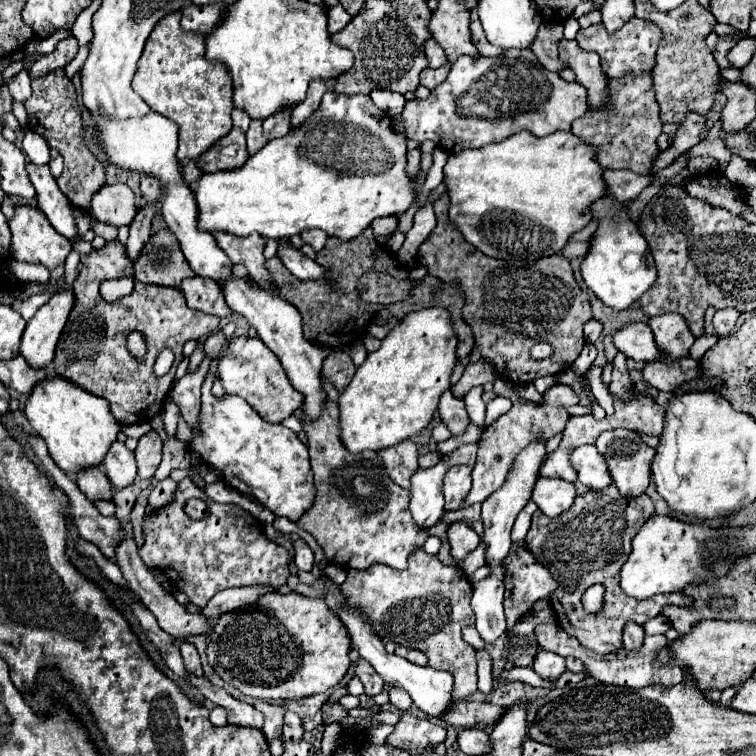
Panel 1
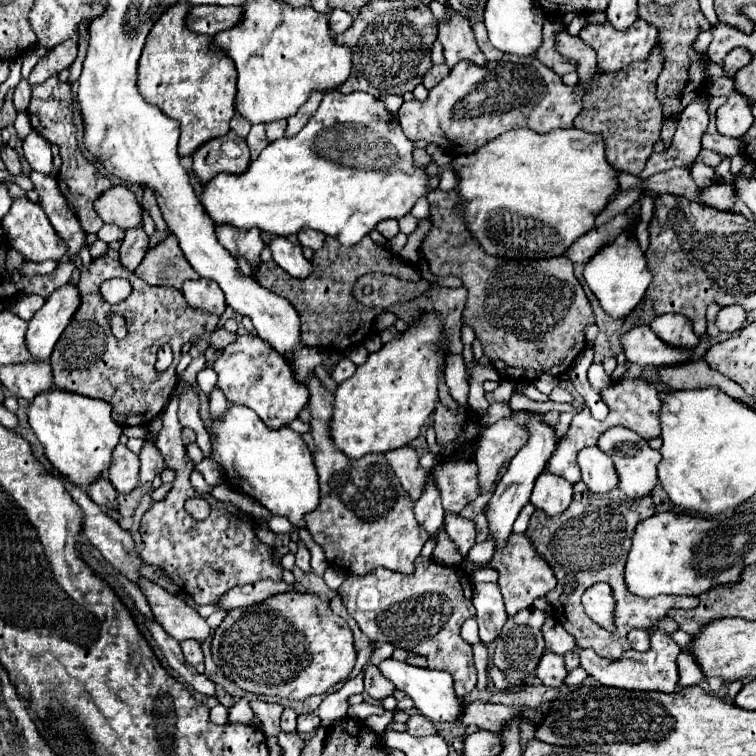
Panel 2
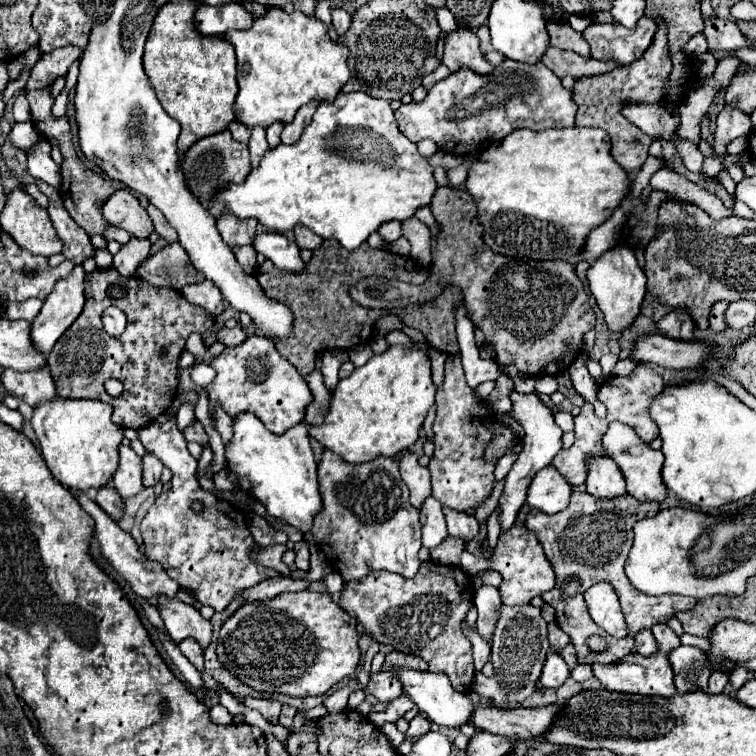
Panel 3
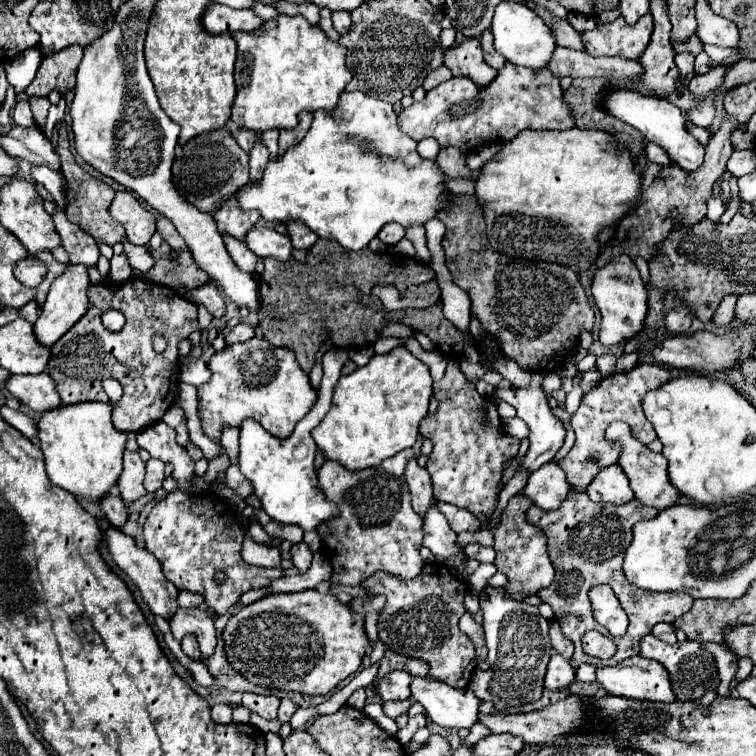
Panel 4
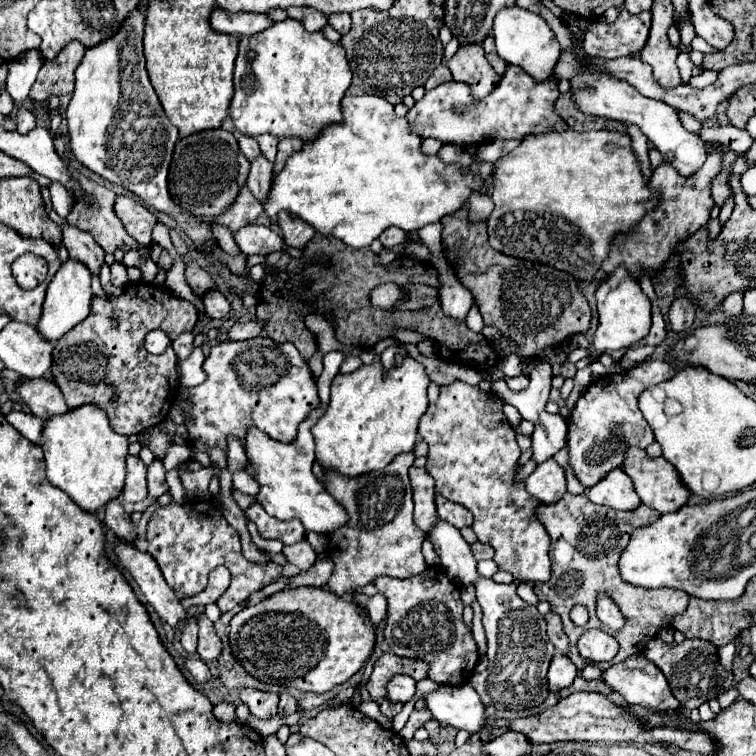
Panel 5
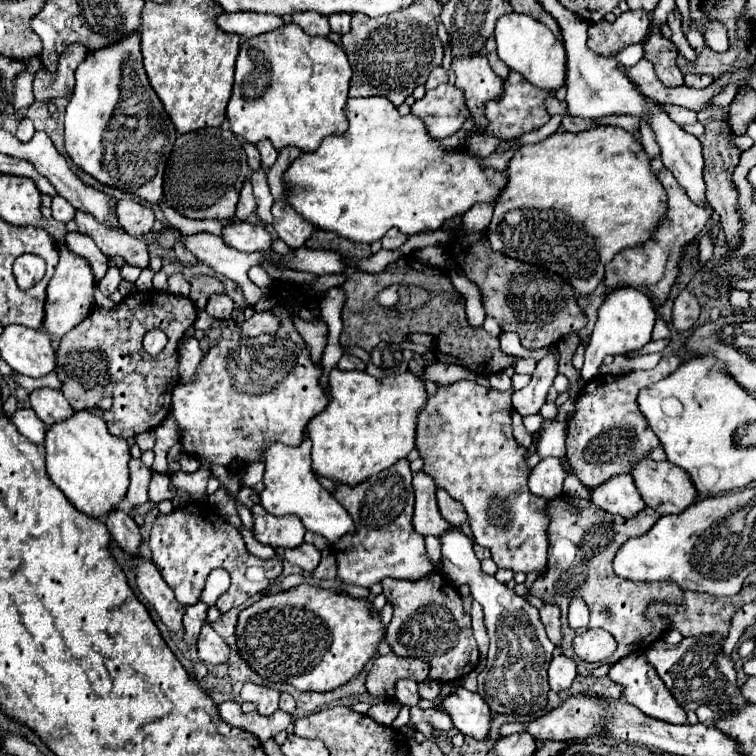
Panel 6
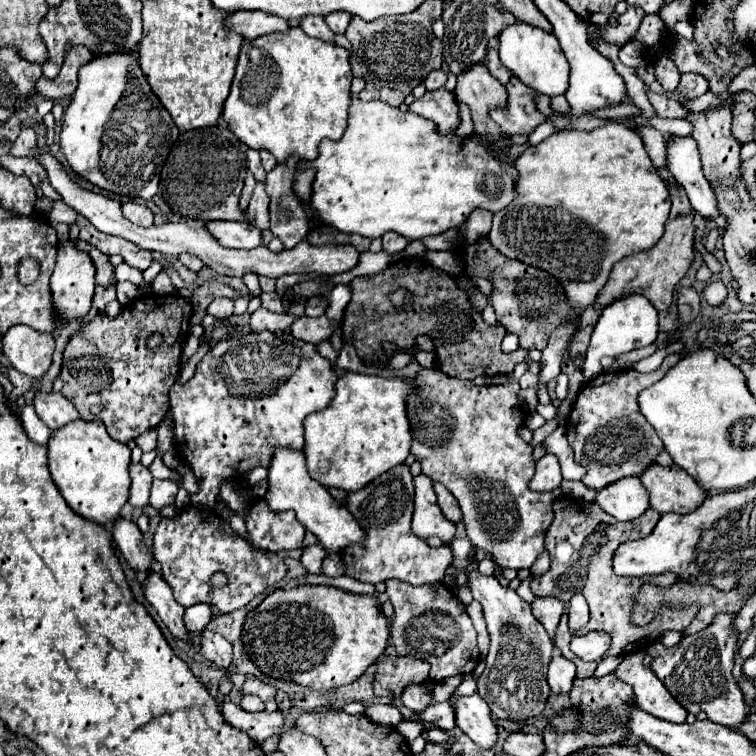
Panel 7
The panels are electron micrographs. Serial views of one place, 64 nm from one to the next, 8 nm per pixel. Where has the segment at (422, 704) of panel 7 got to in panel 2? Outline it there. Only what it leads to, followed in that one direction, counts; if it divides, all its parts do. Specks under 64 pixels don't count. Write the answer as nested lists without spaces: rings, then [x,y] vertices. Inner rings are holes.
[[[370,662],[364,672],[364,686],[374,700],[384,700],[386,696],[392,696],[392,692],[396,690],[396,686],[388,678],[384,678],[384,674],[380,674],[380,670]]]

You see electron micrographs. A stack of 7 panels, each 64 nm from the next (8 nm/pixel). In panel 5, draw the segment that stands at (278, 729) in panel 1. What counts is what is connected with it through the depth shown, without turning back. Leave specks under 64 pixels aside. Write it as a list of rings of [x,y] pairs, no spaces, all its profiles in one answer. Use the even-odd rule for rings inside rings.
[[[242,688],[240,700],[250,708],[250,712],[256,718],[272,718],[278,712],[278,694],[274,692],[262,692],[254,688]]]

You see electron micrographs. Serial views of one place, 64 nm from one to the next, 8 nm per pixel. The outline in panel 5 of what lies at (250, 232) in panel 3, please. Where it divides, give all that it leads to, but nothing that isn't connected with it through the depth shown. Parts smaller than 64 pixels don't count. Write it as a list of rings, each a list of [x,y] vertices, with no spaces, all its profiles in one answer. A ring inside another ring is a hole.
[[[244,186],[240,190],[236,202],[222,216],[218,216],[214,222],[222,224],[222,226],[228,226],[232,232],[236,232],[242,226],[248,226],[252,220],[256,220],[262,210],[264,210],[262,204],[252,196],[248,186]]]

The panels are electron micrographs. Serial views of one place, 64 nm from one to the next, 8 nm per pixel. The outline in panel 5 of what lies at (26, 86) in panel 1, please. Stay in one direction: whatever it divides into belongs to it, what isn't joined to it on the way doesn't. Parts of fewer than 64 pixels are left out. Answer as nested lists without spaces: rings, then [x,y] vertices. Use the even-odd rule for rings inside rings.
[[[20,108],[18,110],[18,116],[16,116],[16,130],[20,132],[20,134],[28,134],[36,124],[32,124],[32,120],[36,120],[34,116],[32,116],[32,112],[30,110],[26,110],[26,108]]]

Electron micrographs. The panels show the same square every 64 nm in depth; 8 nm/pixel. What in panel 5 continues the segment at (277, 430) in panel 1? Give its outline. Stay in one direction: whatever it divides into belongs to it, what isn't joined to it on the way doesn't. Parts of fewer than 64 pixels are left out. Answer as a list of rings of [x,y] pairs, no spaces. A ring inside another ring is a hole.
[[[192,348],[192,354],[186,360],[178,362],[180,386],[183,388],[194,387],[206,380],[206,374],[202,370],[204,354],[200,348]],[[328,352],[324,356],[324,370],[322,370],[322,374],[316,380],[322,404],[320,404],[320,408],[316,408],[308,416],[308,420],[304,420],[300,424],[298,438],[292,444],[270,440],[264,432],[260,432],[256,428],[250,428],[248,436],[246,436],[246,456],[248,456],[246,470],[254,470],[256,472],[256,482],[260,484],[260,492],[256,496],[258,504],[262,504],[262,508],[270,516],[274,516],[278,520],[298,518],[304,524],[306,530],[312,530],[312,532],[318,532],[318,534],[332,534],[332,532],[336,532],[338,528],[342,528],[348,522],[346,510],[326,492],[326,488],[312,474],[314,440],[312,440],[312,434],[310,434],[312,424],[316,424],[316,420],[328,408],[328,402],[330,402],[330,382],[336,376],[342,360],[344,360],[342,352]]]

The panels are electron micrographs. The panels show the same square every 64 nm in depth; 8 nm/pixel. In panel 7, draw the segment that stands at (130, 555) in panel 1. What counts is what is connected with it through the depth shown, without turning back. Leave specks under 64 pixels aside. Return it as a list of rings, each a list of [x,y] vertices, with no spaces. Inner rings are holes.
[[[204,630],[202,632],[202,656],[206,660],[212,660],[222,670],[226,670],[232,662],[232,644],[224,636]]]

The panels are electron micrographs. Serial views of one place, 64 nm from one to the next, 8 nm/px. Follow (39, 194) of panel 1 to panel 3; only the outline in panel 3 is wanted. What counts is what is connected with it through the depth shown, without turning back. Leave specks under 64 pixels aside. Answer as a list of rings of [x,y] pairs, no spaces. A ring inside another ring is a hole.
[[[36,180],[36,186],[40,188],[42,194],[48,196],[50,206],[48,206],[48,214],[52,218],[52,224],[60,236],[60,240],[64,242],[64,256],[68,260],[72,260],[74,264],[82,264],[86,258],[94,258],[94,246],[90,242],[90,236],[70,218],[70,214],[64,210],[60,194],[48,186],[46,182]]]

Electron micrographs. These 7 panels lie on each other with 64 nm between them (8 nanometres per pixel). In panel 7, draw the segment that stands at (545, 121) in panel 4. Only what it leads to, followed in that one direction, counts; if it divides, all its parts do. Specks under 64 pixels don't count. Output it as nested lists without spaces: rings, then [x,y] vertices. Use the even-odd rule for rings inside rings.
[[[516,76],[510,78],[508,86],[508,106],[490,110],[492,120],[502,128],[506,134],[530,134],[536,126],[540,126],[546,116],[536,110],[534,96],[536,92],[522,84]],[[446,88],[426,92],[420,100],[414,100],[408,106],[408,110],[424,116],[428,120],[434,120],[438,124],[438,132],[442,132],[442,134],[454,130],[460,124],[458,104],[454,100],[454,94],[448,92]]]

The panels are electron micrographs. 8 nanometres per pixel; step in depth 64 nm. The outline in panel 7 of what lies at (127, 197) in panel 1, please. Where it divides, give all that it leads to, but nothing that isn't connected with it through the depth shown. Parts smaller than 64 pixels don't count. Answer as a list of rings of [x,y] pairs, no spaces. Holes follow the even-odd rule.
[[[126,202],[126,204],[122,204],[122,212],[124,212],[124,216],[130,220],[130,222],[134,222],[134,224],[138,224],[138,226],[144,226],[144,228],[148,228],[148,226],[152,226],[152,210],[150,208],[146,208],[146,206],[142,206],[142,204],[136,204],[136,202]]]

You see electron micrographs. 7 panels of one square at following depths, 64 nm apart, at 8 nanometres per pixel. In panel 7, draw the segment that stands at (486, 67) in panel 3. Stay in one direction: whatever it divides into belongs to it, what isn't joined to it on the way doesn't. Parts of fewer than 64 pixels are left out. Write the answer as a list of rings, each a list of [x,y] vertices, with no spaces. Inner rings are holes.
[[[476,64],[458,76],[456,96],[460,102],[470,106],[474,130],[478,136],[488,138],[492,146],[496,146],[496,140],[506,138],[506,134],[500,132],[498,124],[488,114],[492,108],[506,106],[506,88],[494,80],[484,64]]]

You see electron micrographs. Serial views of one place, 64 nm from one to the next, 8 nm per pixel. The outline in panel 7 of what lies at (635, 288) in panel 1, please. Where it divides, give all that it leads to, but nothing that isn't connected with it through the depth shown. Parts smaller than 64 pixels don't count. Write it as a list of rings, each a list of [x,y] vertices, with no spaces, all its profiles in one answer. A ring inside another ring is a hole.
[[[632,294],[632,296],[626,296],[626,298],[612,302],[610,306],[606,306],[602,310],[600,320],[592,332],[592,340],[590,340],[590,346],[586,352],[586,362],[582,368],[584,378],[592,380],[594,376],[598,376],[602,372],[602,366],[600,366],[602,356],[616,358],[620,354],[626,354],[636,348],[652,344],[656,340],[656,336],[658,336],[658,312],[644,296]]]

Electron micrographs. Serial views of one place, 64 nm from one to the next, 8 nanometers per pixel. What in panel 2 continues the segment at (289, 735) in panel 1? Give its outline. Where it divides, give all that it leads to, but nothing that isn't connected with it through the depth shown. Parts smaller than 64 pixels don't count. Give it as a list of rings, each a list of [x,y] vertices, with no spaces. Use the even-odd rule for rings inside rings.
[[[286,708],[282,712],[282,724],[280,724],[282,732],[296,732],[296,718],[298,718],[298,714],[292,708]]]

